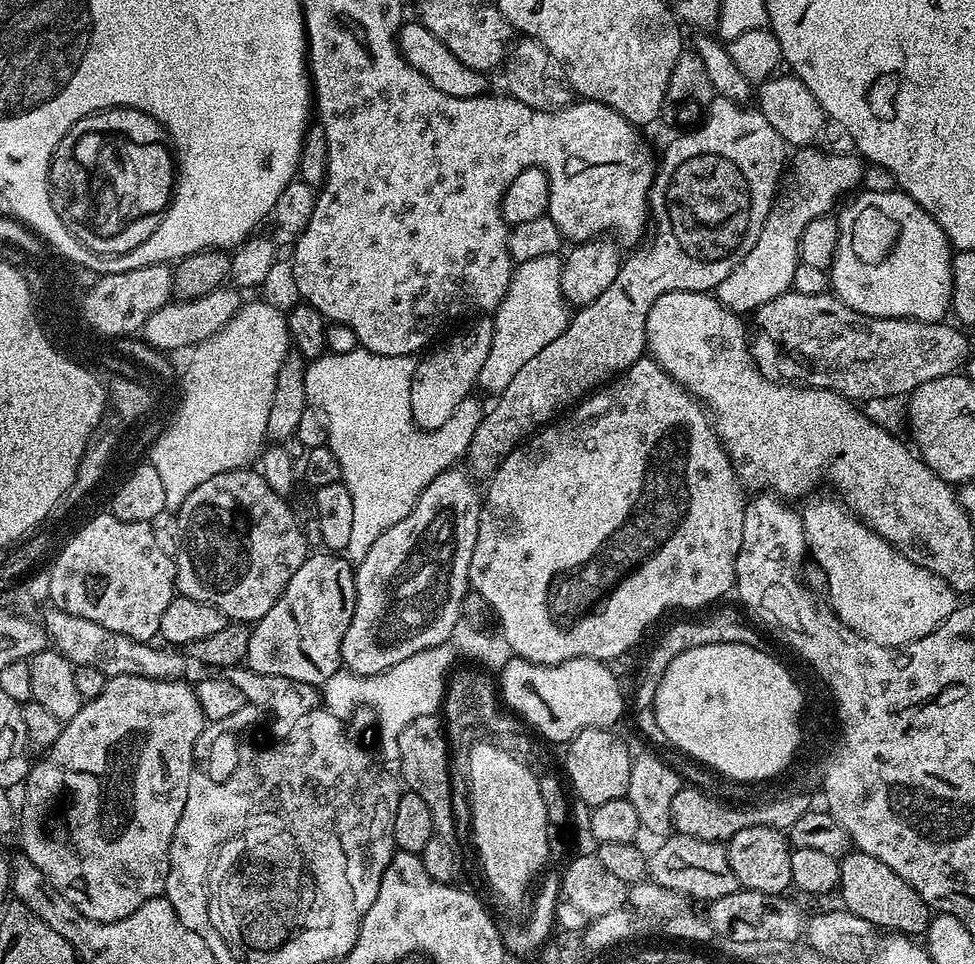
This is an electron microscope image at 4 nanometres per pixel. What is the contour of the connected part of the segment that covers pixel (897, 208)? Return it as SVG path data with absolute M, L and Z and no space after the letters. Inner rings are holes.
M899 190L891 191L857 191L851 197L852 204L845 203L839 209L840 233L838 250L834 254L834 262L830 269L831 291L843 304L850 306L850 310L858 310L867 316L943 321L952 307L954 249L949 244L942 226L938 226L938 222L934 222L934 218L926 214L926 210L922 210L922 206L918 206L916 200Z

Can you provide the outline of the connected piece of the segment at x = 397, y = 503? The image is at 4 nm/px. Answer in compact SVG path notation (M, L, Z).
M358 347L350 354L338 354L337 356L325 354L319 356L317 360L311 361L304 369L304 381L306 382L309 405L316 407L317 404L324 411L325 418L328 419L328 440L326 440L326 444L338 458L340 479L346 486L346 490L350 490L350 498L354 501L354 526L350 533L350 546L346 550L349 561L359 562L362 558L366 558L366 554L370 551L370 546L374 546L374 542L378 542L378 538L382 538L382 534L386 534L386 530L390 530L390 526L394 526L394 522L402 522L402 518L406 518L406 514L410 514L410 510L414 510L422 490L426 490L426 486L430 482L434 482L434 478L438 478L438 474L442 474L448 468L457 467L467 457L468 447L474 438L474 430L478 430L478 426L484 417L485 405L480 405L476 401L477 397L470 395L462 402L458 402L458 410L454 410L452 417L447 422L442 422L442 426L438 426L438 430L425 432L423 428L419 428L414 422L412 411L410 410L410 386L412 385L417 365L417 361L412 356L383 356Z

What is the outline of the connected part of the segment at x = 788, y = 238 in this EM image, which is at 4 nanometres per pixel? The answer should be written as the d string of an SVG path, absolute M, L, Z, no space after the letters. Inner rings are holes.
M797 147L791 153L770 214L766 214L762 234L758 234L758 242L754 242L750 254L746 254L746 258L742 258L742 262L738 262L714 289L716 299L724 308L737 314L752 314L757 308L766 306L766 302L789 291L794 282L794 270L801 264L802 230L806 230L814 218L829 215L863 178L865 165L859 155L839 156L836 152L819 152L816 148Z

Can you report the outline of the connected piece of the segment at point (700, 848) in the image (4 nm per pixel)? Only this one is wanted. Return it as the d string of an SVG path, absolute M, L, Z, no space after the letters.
M679 834L669 835L647 857L651 883L679 892L685 898L711 902L737 892L734 870L730 870L728 850L723 843L702 838L690 838Z

